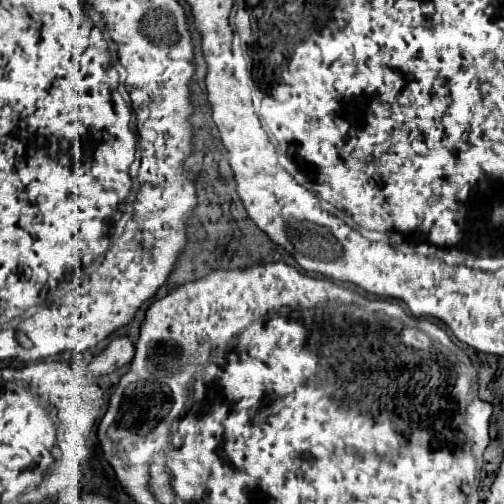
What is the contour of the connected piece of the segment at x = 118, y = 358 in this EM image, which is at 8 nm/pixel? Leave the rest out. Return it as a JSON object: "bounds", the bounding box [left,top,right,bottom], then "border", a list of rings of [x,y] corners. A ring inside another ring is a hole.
{"bounds":[92,336,134,374],"border":[[[128,336],[114,338],[94,360],[92,372],[94,374],[110,374],[122,366],[128,366],[134,358],[134,342]]]}

